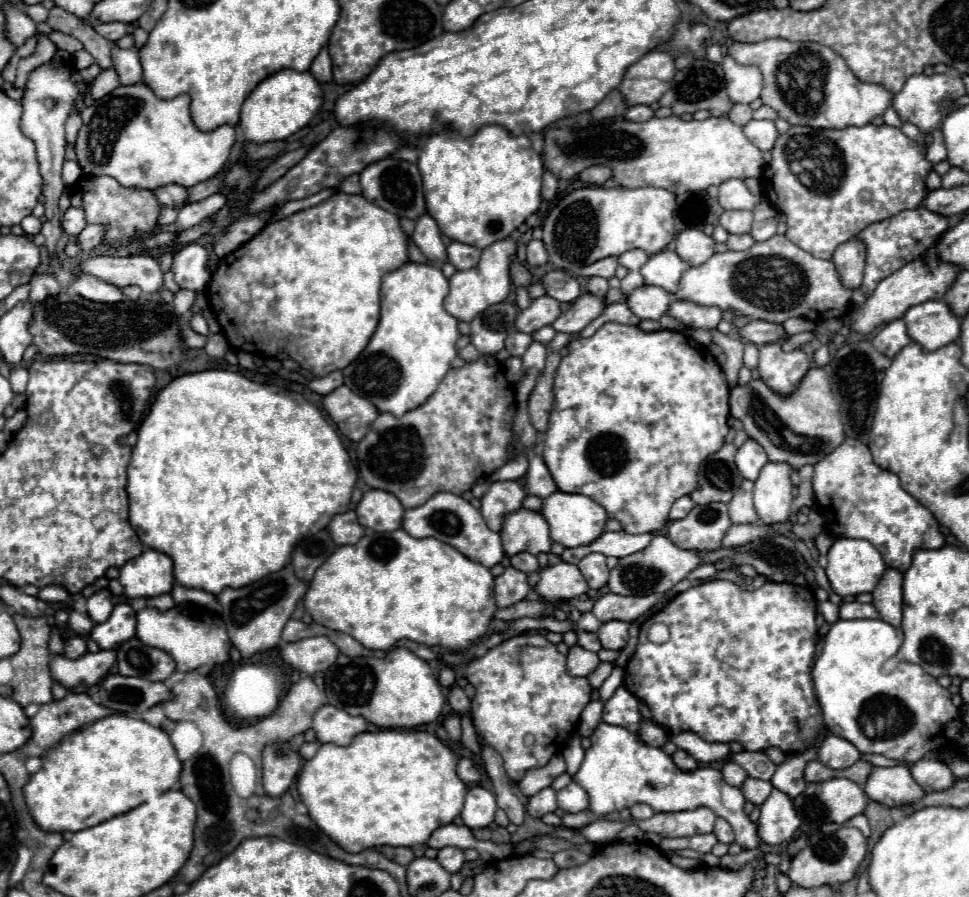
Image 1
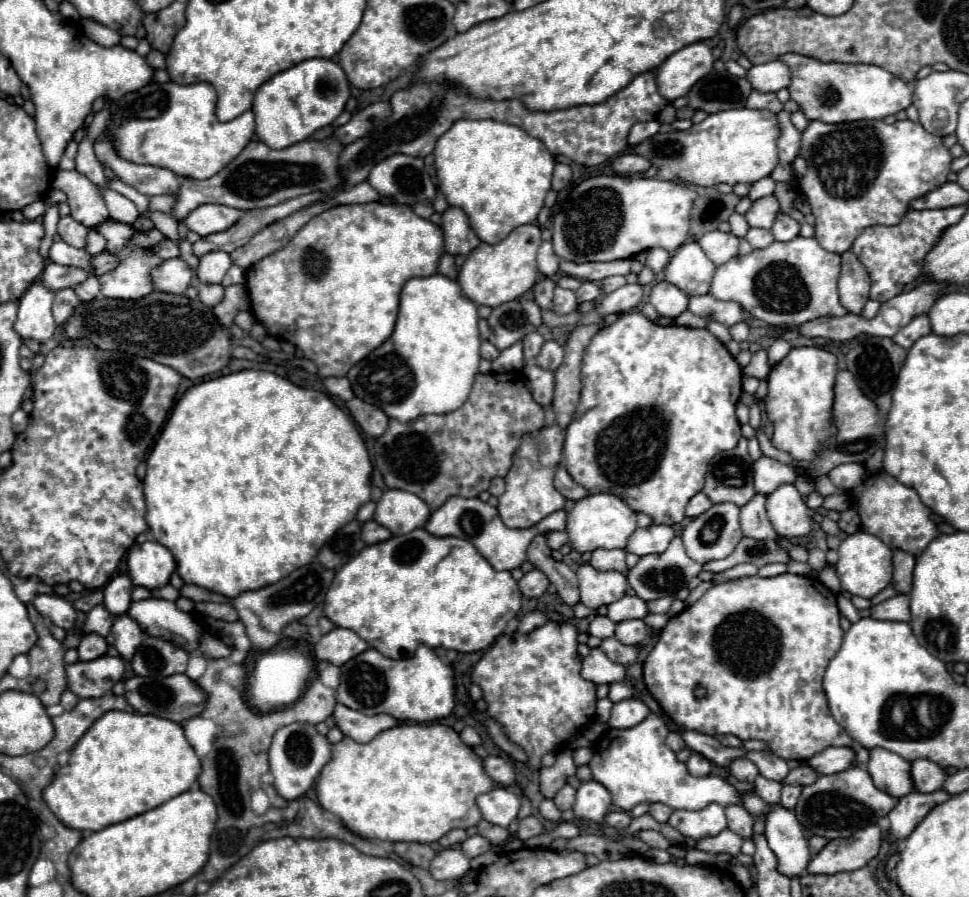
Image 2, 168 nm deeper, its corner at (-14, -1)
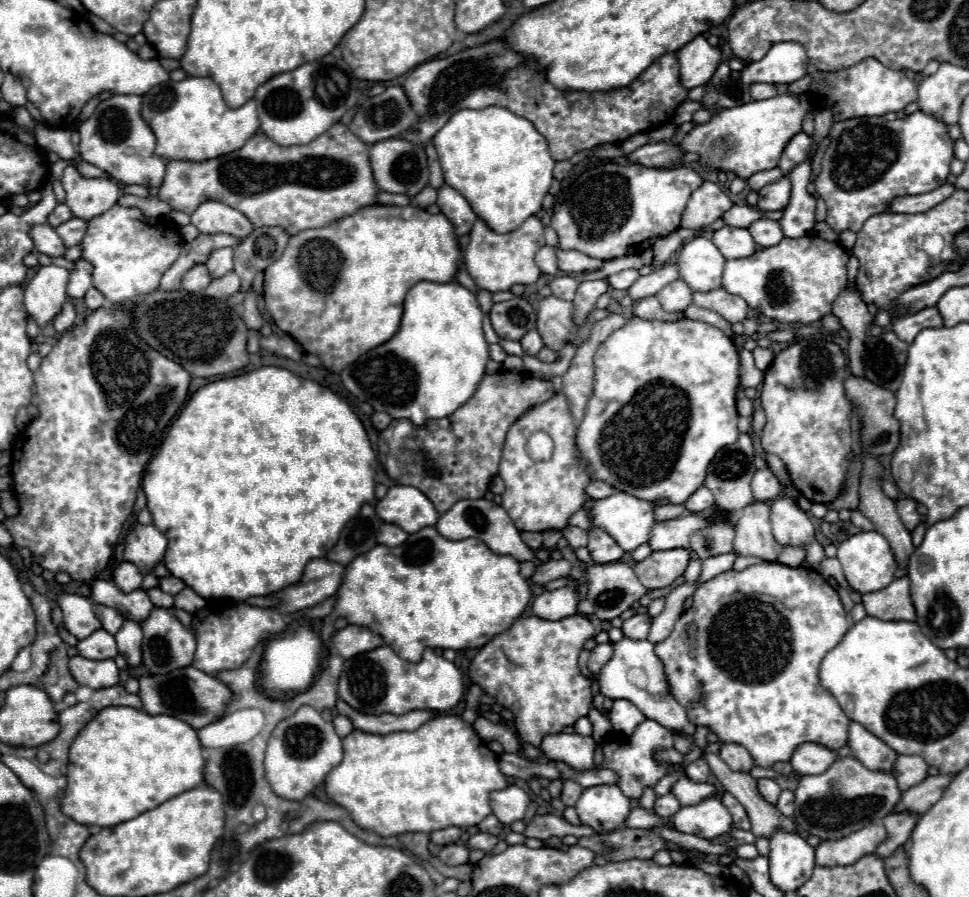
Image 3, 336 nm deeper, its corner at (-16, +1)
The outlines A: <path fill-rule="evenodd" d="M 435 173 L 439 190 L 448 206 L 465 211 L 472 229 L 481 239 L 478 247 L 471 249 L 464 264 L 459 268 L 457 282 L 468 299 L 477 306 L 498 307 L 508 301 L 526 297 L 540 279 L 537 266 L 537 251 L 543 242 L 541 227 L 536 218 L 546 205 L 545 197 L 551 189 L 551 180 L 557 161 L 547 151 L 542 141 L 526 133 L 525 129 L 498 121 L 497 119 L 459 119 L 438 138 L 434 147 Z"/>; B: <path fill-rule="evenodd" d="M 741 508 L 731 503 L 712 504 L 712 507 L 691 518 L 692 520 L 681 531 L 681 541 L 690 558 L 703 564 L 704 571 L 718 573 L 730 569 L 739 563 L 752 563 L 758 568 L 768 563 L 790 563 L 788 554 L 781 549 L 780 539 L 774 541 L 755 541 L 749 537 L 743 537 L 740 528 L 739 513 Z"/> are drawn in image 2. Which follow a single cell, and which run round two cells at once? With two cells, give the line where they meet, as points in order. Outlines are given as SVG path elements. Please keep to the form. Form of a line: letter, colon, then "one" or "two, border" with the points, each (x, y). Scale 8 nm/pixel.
A: two, border (535, 224), (533, 222), (520, 224), (501, 240), (493, 244), (481, 242)
B: two, border (743, 537), (726, 556), (707, 560), (703, 564)

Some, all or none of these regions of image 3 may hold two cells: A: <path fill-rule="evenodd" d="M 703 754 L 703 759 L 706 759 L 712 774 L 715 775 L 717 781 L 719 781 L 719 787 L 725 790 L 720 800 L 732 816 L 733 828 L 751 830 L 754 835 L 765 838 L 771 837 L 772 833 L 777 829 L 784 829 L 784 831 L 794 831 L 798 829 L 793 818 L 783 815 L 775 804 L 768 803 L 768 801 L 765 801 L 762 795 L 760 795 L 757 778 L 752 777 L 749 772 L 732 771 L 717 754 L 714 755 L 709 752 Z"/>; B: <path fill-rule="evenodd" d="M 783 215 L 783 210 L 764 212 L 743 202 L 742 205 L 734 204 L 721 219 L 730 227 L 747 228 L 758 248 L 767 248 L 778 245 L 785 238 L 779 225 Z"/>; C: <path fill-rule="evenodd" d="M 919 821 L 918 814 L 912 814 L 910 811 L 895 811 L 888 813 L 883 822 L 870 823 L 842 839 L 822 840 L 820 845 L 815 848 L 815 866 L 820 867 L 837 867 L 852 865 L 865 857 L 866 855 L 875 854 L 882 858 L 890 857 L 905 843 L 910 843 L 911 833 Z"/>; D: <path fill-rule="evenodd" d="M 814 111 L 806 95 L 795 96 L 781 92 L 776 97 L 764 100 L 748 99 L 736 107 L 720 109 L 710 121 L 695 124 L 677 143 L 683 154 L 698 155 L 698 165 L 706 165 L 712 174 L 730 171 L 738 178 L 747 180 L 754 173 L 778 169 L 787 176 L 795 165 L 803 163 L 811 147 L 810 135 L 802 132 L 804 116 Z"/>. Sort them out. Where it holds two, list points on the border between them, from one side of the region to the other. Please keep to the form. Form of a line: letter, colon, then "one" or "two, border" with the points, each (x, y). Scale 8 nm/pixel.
A: two, border (725, 792), (729, 792), (741, 804), (751, 829)
B: two, border (778, 222), (767, 217), (758, 218), (747, 228)
C: two, border (883, 822), (886, 835), (873, 851), (874, 853)
D: two, border (801, 131), (799, 130), (783, 147), (778, 165)

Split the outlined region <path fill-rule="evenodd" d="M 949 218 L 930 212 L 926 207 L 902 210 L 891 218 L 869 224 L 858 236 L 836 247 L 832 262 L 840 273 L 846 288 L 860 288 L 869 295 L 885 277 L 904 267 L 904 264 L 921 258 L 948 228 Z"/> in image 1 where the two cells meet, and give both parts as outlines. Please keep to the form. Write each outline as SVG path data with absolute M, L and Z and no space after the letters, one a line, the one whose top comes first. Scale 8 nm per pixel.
M920 207L902 210L891 218L869 224L858 235L866 244L865 268L859 288L869 295L885 277L904 267L904 264L923 257L950 222L949 218L930 212L926 207Z
M853 236L837 246L831 260L846 288L854 291L861 286L866 260L866 244L861 237Z

